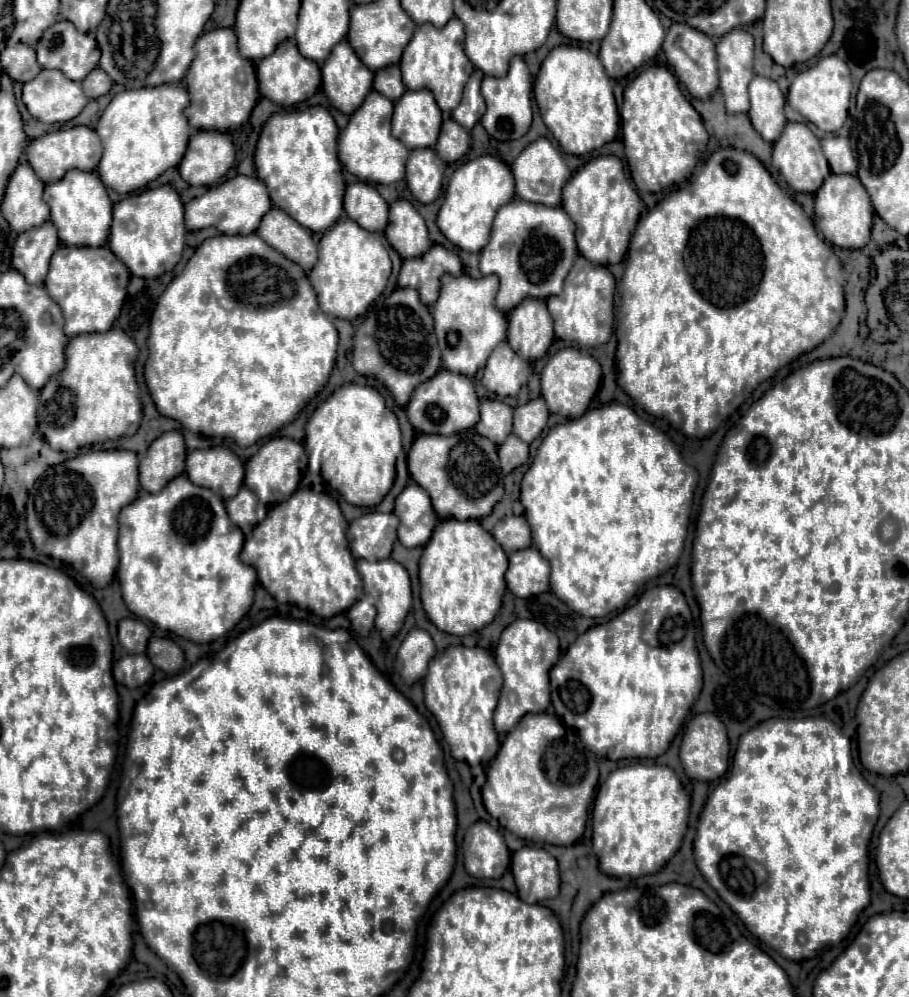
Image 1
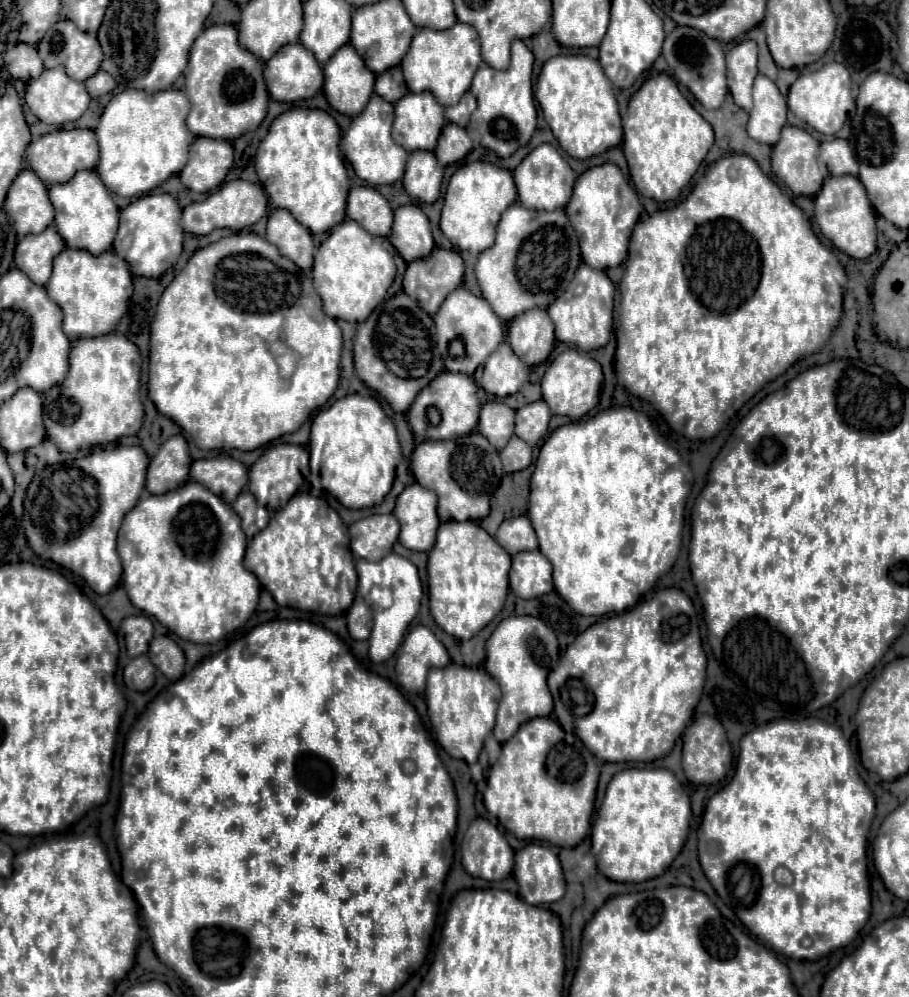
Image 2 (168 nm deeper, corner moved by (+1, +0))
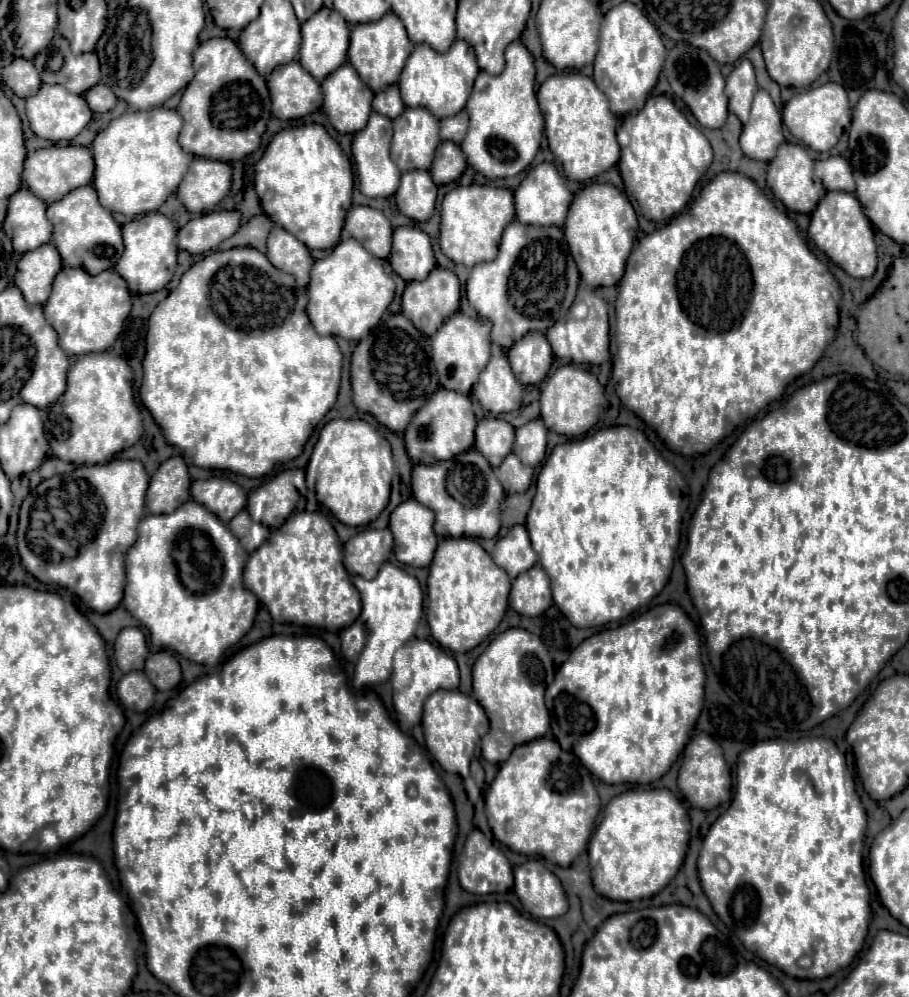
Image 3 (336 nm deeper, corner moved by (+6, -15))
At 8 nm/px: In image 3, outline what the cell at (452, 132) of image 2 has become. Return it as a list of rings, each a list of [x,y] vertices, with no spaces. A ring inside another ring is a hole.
[[[442,142],[440,148],[436,150],[430,174],[432,180],[436,180],[436,184],[448,184],[458,180],[464,168],[466,168],[466,160],[460,146],[454,142]]]

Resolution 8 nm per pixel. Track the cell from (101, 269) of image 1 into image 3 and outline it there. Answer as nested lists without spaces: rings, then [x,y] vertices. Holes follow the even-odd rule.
[[[62,268],[56,274],[56,280],[52,284],[52,294],[48,302],[44,304],[44,316],[46,320],[56,328],[60,336],[60,346],[70,356],[80,356],[88,352],[104,352],[108,350],[118,334],[122,332],[124,320],[130,314],[130,292],[126,286],[126,280],[116,270],[104,270],[98,276],[90,276],[82,268]]]

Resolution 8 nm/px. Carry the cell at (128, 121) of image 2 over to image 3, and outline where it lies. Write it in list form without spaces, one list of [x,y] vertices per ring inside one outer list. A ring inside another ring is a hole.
[[[154,108],[148,112],[128,110],[100,130],[90,146],[96,162],[94,188],[100,204],[126,216],[158,210],[164,200],[176,192],[188,164],[194,158],[178,144],[180,128],[182,116],[178,110]]]

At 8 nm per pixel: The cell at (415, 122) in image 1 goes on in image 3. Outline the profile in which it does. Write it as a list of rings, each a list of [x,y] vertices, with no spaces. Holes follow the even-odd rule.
[[[406,108],[394,120],[394,136],[390,146],[392,162],[410,172],[416,168],[428,170],[440,144],[440,122],[426,108]]]

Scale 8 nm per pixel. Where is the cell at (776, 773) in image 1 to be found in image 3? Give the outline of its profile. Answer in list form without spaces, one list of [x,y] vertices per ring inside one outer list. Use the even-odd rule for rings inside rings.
[[[825,737],[800,738],[800,740],[762,740],[752,748],[746,748],[738,756],[736,792],[730,808],[712,824],[704,836],[700,856],[698,856],[698,876],[704,894],[708,896],[714,912],[720,920],[744,942],[744,946],[768,964],[778,966],[792,978],[818,980],[834,974],[840,968],[852,964],[856,954],[864,946],[871,919],[870,890],[866,886],[863,863],[864,833],[866,832],[866,812],[856,794],[853,775],[849,772],[844,754],[838,752],[836,744]]]

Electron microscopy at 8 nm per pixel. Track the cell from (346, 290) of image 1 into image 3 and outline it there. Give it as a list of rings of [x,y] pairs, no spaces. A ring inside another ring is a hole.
[[[342,238],[340,244],[332,250],[330,256],[316,260],[310,272],[308,284],[308,308],[310,308],[310,322],[322,336],[340,336],[346,340],[360,340],[364,338],[382,318],[388,304],[394,298],[394,280],[384,272],[380,260],[364,250],[364,246],[354,238]]]

